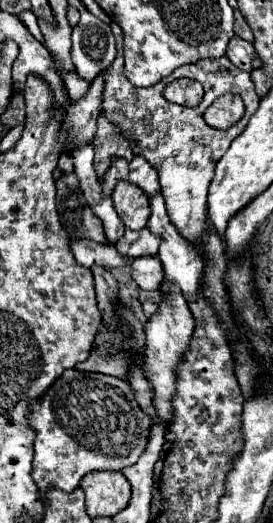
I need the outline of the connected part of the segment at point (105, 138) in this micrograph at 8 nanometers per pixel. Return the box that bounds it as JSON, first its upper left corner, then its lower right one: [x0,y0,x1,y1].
[94,118,134,182]

